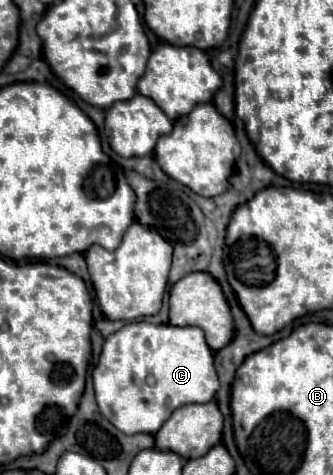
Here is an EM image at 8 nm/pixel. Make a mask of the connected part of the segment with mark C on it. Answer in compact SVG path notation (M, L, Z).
M128 322L124 328L106 338L100 362L92 372L96 402L104 418L108 418L124 434L156 434L168 420L172 410L186 404L200 404L214 400L220 384L214 368L214 352L204 340L204 332L196 326L170 326L170 324L148 324Z

